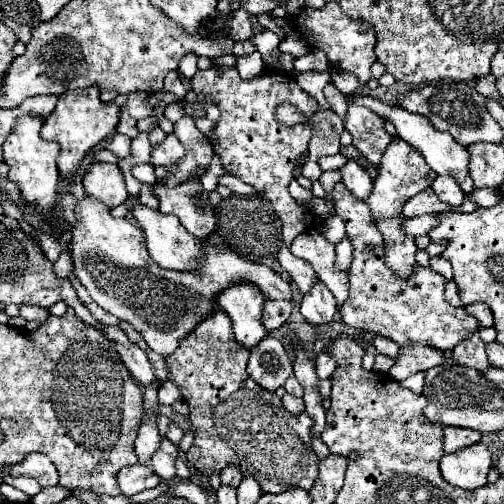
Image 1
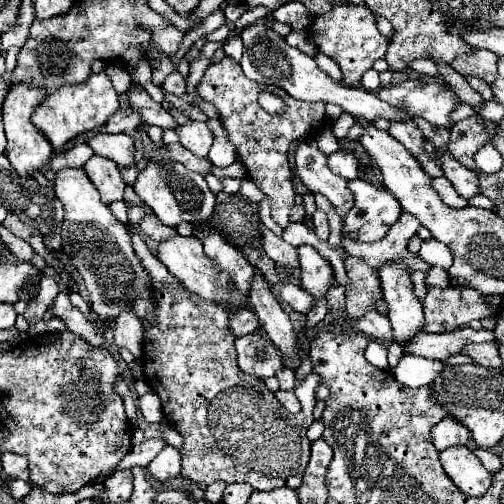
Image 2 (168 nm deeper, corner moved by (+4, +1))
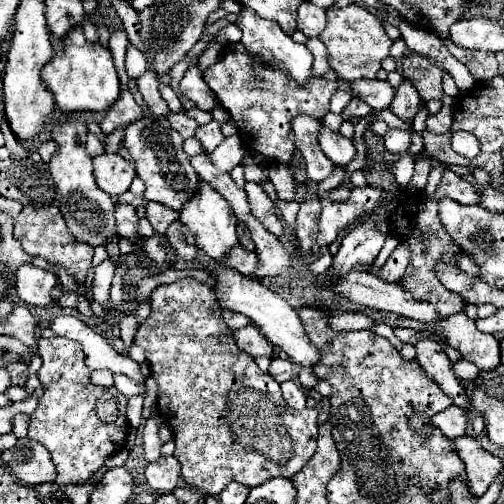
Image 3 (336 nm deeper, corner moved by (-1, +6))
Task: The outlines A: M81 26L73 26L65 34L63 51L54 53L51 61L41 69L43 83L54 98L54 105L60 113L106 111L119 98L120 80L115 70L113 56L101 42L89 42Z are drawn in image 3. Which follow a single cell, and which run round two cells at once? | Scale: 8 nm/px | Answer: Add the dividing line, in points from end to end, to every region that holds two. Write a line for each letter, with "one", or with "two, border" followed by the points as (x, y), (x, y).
A: one

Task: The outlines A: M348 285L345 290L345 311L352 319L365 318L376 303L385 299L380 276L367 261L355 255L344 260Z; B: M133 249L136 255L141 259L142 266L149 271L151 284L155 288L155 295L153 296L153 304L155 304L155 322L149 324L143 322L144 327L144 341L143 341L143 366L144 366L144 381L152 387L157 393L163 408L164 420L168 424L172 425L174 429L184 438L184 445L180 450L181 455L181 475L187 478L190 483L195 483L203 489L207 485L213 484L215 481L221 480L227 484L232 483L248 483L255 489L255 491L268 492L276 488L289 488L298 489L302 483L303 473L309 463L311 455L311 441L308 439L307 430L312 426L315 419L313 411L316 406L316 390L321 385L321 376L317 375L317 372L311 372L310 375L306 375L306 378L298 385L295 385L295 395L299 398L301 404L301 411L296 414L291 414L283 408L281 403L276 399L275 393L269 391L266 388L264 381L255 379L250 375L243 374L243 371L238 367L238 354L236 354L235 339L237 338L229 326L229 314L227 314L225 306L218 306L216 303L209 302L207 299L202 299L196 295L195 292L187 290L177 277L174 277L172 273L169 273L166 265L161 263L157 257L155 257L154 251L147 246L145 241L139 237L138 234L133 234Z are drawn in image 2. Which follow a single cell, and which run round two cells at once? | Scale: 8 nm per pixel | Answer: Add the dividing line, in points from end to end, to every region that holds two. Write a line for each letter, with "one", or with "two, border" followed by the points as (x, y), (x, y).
A: one
B: one

